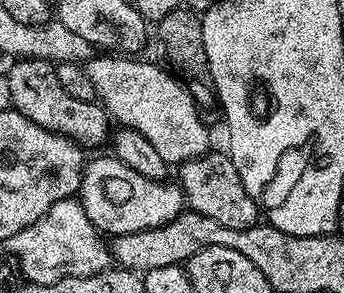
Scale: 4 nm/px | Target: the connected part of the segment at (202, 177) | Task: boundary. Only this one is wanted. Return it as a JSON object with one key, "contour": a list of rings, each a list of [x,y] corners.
{"contour":[[[209,151],[200,157],[183,162],[179,166],[178,184],[184,191],[187,208],[194,213],[201,213],[226,227],[248,229],[257,224],[258,218],[252,214],[257,205],[255,199],[242,187],[242,179],[238,175],[238,167],[234,167],[227,152]]]}

